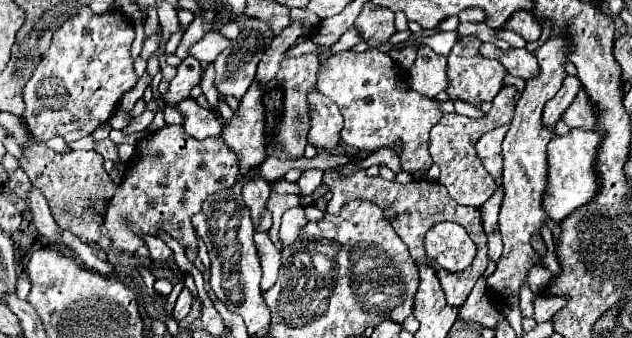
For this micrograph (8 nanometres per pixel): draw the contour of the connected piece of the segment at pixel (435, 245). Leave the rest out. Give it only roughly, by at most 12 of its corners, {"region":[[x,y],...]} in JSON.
{"region":[[456,223],[426,233],[426,253],[448,271],[472,263],[476,245]]}

